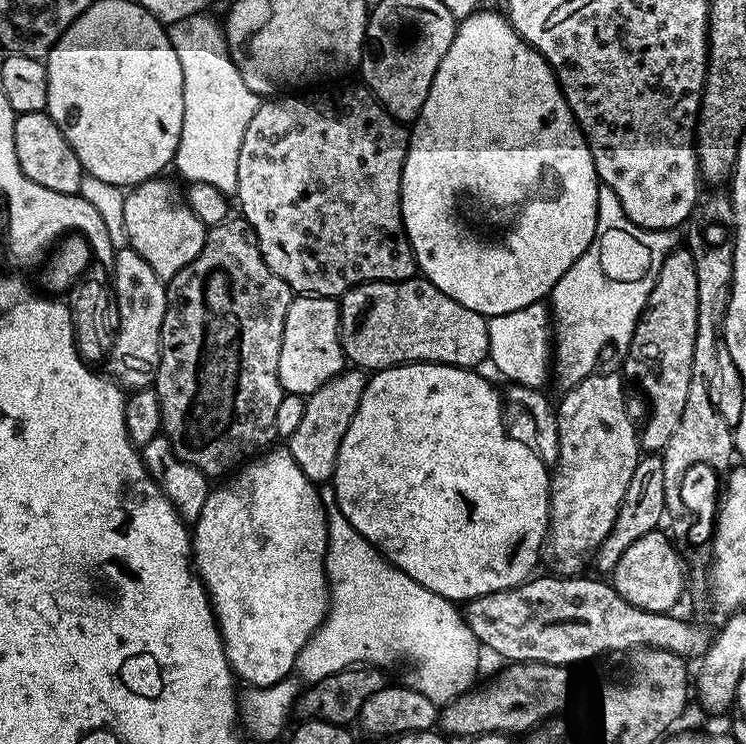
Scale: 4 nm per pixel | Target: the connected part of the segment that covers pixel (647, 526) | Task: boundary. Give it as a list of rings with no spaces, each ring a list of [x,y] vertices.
[[[644,454],[641,455],[638,466],[634,466],[634,474],[630,477],[630,486],[626,486],[626,494],[622,498],[618,518],[614,518],[614,526],[610,526],[610,534],[606,534],[606,538],[602,538],[602,546],[598,546],[594,557],[595,567],[598,566],[604,571],[601,573],[610,574],[614,570],[614,566],[618,566],[618,558],[622,558],[622,553],[631,544],[638,542],[638,538],[642,538],[642,534],[650,534],[661,527],[666,516],[663,461],[663,455]]]

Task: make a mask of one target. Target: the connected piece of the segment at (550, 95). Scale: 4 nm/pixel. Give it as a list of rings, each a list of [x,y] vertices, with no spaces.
[[[477,10],[470,13],[465,20],[456,25],[454,42],[450,42],[450,50],[446,50],[446,58],[438,66],[438,74],[434,74],[434,82],[430,82],[430,94],[426,94],[426,102],[420,115],[416,117],[410,128],[408,153],[402,166],[402,182],[400,183],[400,209],[404,233],[412,247],[419,275],[428,280],[442,294],[454,298],[454,302],[462,302],[466,310],[474,310],[478,314],[492,317],[522,310],[531,303],[543,301],[552,291],[552,287],[582,258],[586,246],[596,233],[598,218],[598,183],[594,158],[588,149],[586,138],[580,125],[576,123],[574,114],[566,102],[556,80],[548,59],[536,48],[531,48],[508,23],[503,15],[496,12]]]

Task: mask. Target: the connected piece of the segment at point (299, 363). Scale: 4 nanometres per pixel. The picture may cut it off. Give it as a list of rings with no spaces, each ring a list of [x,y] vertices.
[[[297,295],[286,310],[282,350],[278,354],[276,373],[285,393],[307,398],[345,368],[346,357],[340,345],[339,303],[330,296]]]

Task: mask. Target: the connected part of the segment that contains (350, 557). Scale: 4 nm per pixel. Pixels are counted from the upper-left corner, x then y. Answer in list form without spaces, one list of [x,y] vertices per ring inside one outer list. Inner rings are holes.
[[[331,486],[320,488],[320,501],[328,517],[328,553],[324,555],[324,565],[328,571],[330,603],[328,617],[298,654],[295,671],[299,679],[316,684],[322,678],[330,678],[330,674],[338,674],[343,668],[385,666],[408,659],[416,667],[410,684],[418,690],[418,694],[426,694],[426,698],[438,706],[463,696],[477,683],[476,671],[480,668],[482,653],[482,645],[478,638],[474,638],[474,630],[470,630],[464,620],[463,611],[453,601],[426,590],[426,586],[414,582],[410,574],[398,570],[384,559],[369,540],[362,538],[362,534],[346,522],[342,510],[336,505],[336,491]]]

